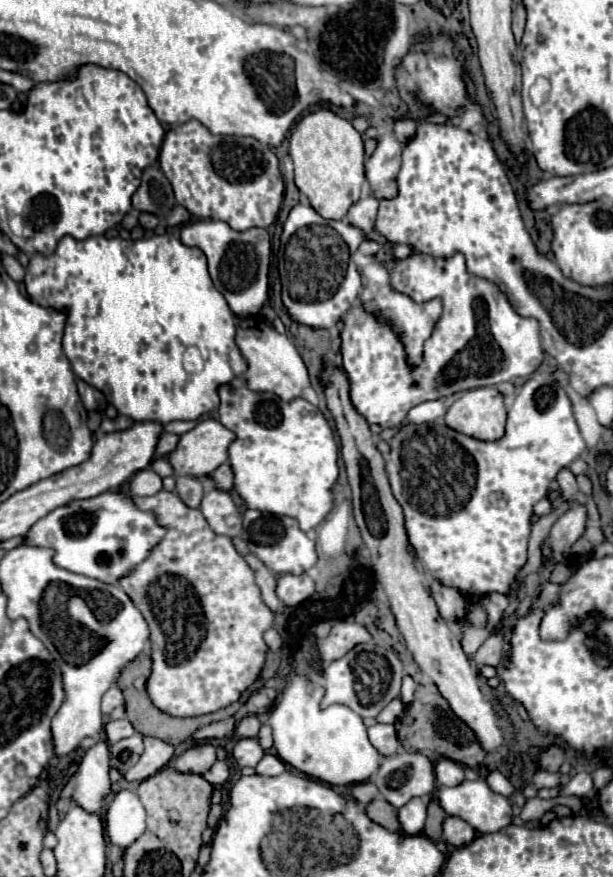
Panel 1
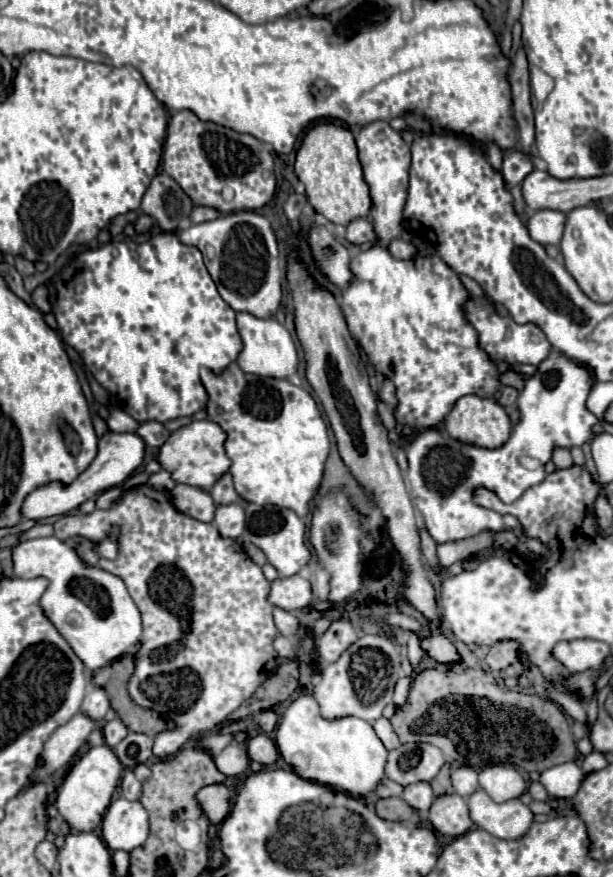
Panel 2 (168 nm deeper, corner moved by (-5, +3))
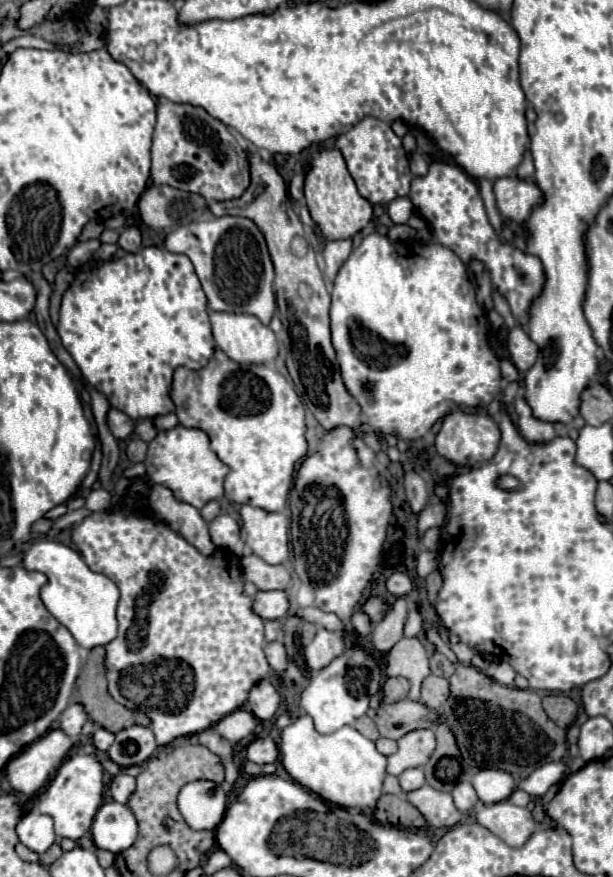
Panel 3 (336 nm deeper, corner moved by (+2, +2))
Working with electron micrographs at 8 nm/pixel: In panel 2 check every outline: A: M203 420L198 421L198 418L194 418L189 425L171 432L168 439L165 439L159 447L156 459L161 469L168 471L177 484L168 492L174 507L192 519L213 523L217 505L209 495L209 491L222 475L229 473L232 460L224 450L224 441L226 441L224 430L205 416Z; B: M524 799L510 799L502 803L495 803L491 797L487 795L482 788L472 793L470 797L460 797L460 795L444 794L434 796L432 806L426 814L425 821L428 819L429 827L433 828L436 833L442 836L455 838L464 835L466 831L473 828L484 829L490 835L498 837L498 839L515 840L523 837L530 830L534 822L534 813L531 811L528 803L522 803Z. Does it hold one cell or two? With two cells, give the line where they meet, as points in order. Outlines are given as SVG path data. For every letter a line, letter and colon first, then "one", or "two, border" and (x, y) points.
A: two, border (177, 484), (183, 483), (197, 486), (208, 492)
B: two, border (467, 798), (469, 817), (474, 826)

